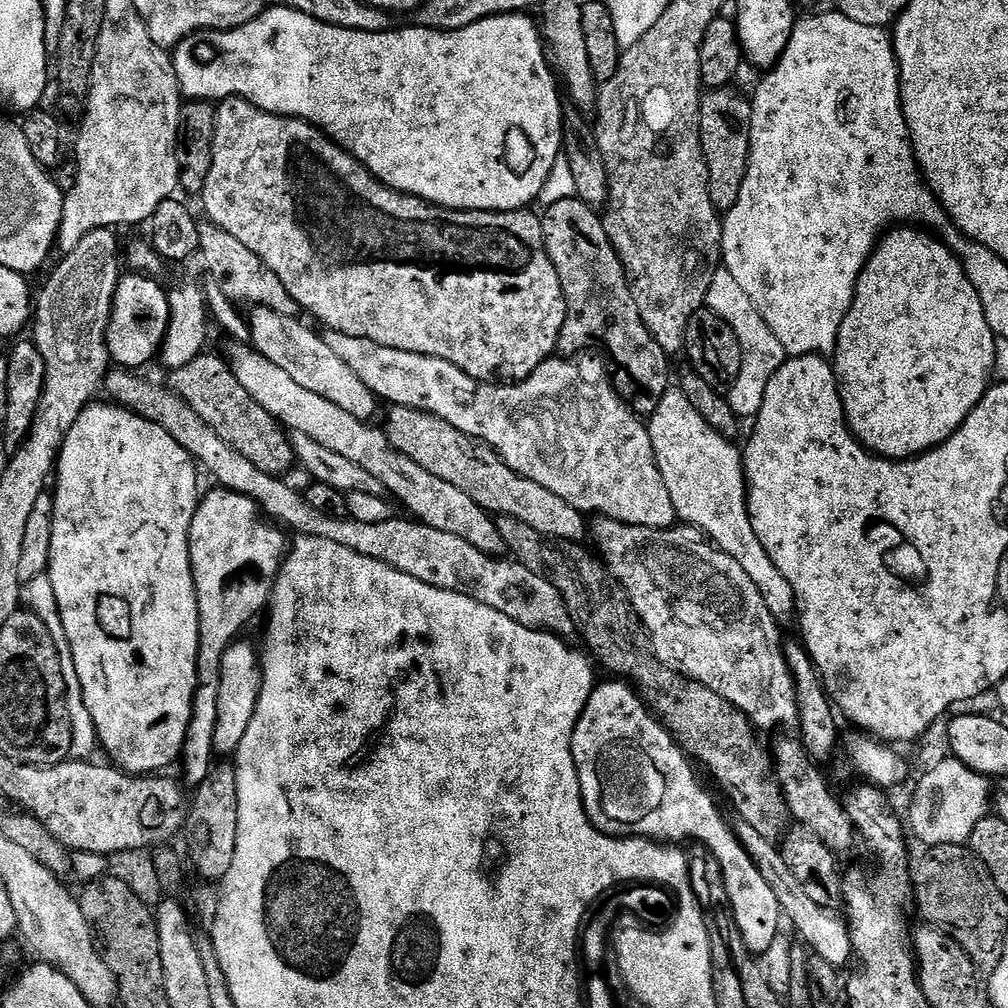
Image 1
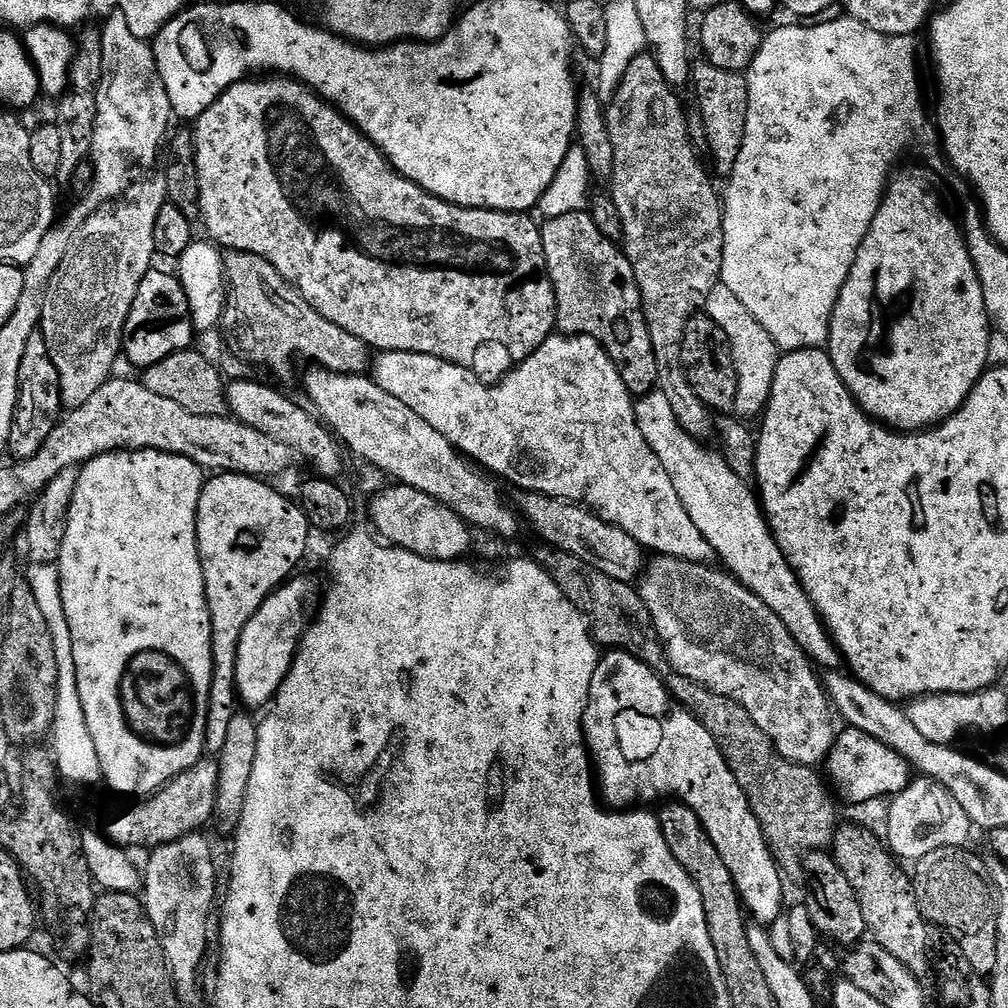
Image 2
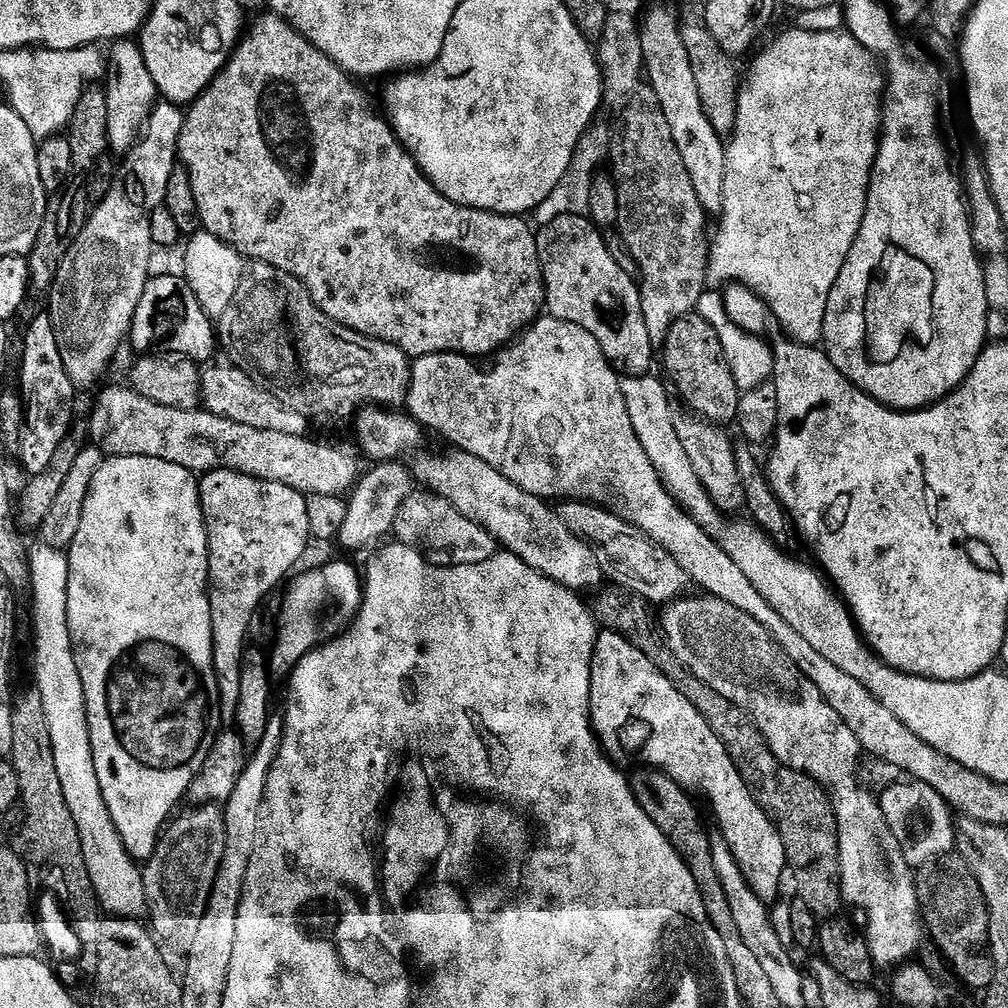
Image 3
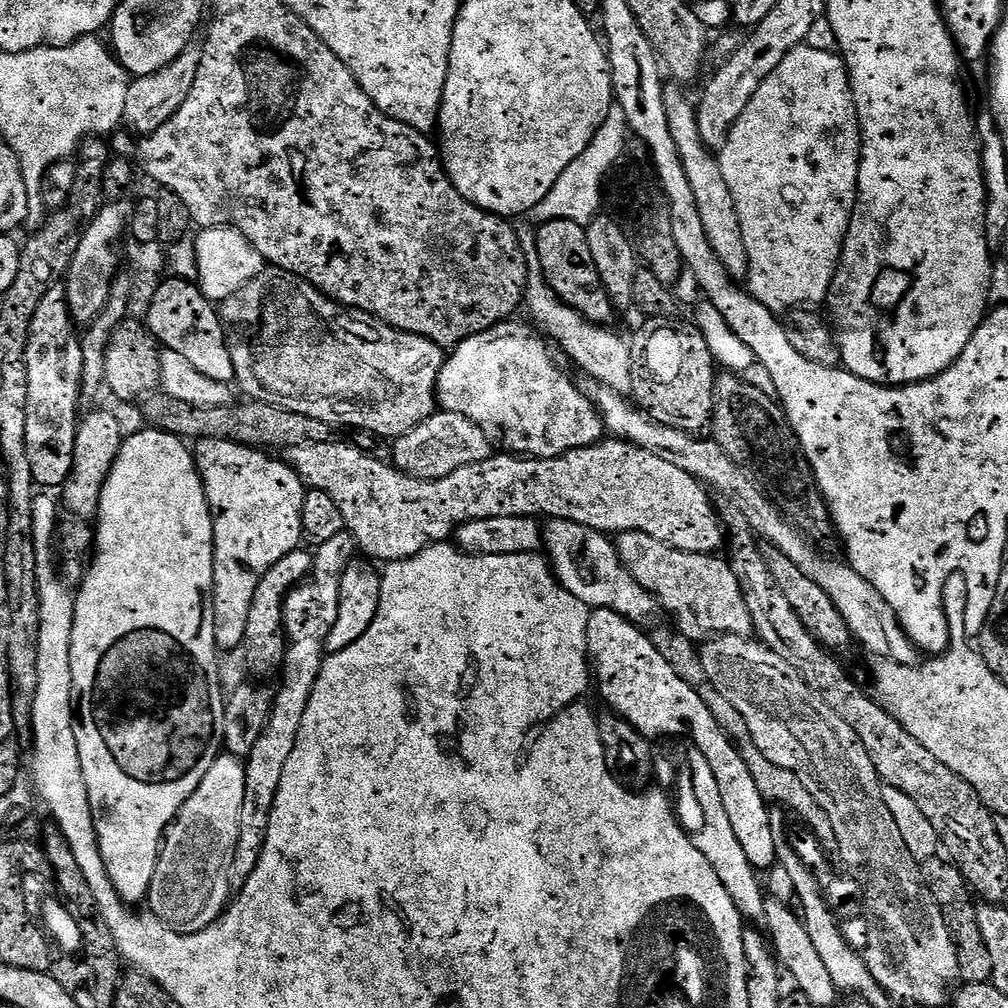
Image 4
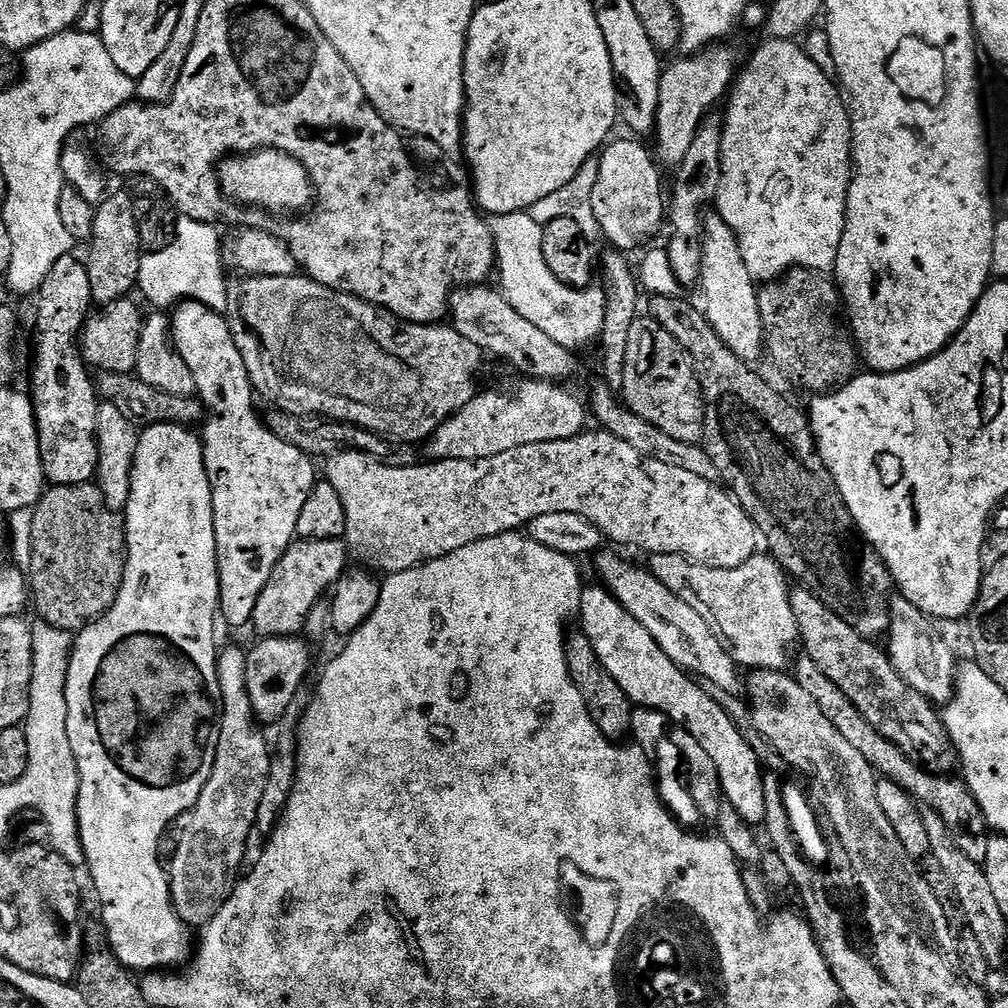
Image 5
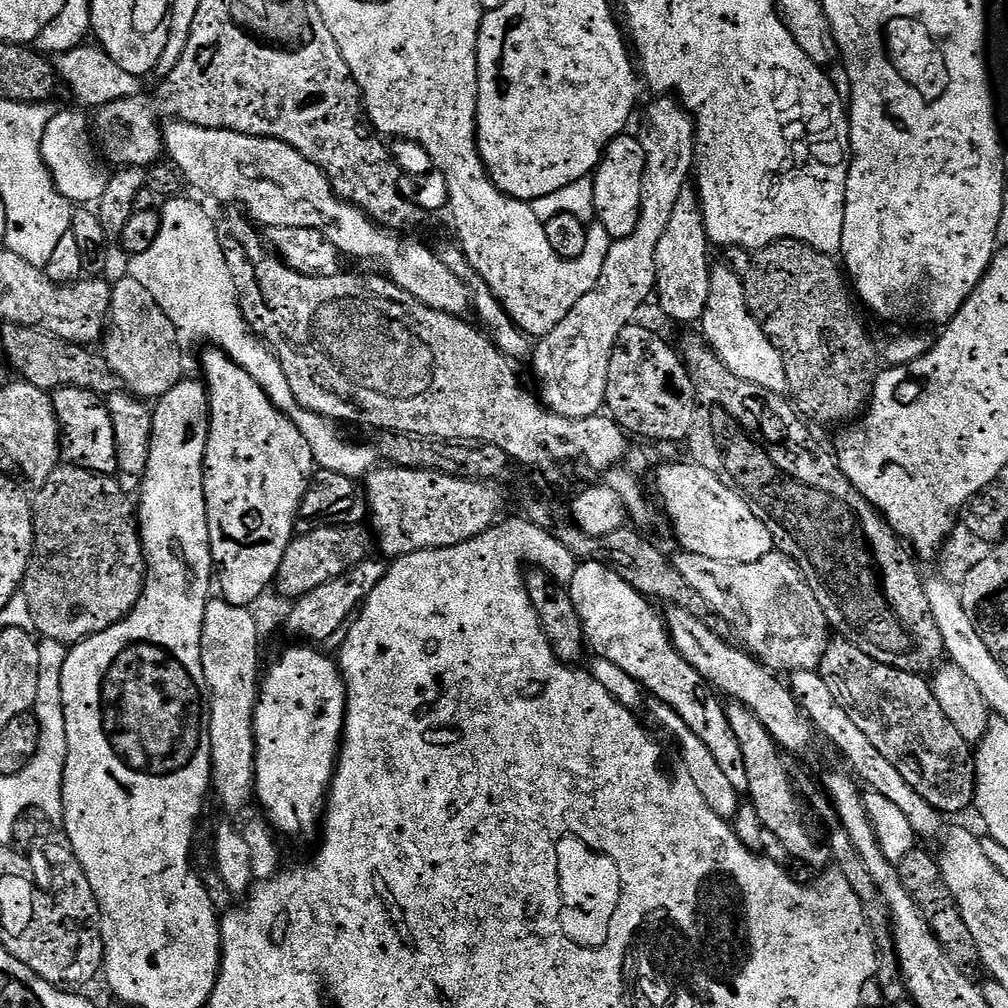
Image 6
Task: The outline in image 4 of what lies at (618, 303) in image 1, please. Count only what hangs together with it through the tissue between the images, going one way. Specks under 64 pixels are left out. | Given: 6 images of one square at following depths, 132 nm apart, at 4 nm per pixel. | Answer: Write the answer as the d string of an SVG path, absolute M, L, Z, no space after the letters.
M551 220L535 229L536 253L540 259L539 272L544 275L550 290L566 306L585 316L592 324L611 325L614 303L604 289L602 278L591 260L585 225L566 220Z

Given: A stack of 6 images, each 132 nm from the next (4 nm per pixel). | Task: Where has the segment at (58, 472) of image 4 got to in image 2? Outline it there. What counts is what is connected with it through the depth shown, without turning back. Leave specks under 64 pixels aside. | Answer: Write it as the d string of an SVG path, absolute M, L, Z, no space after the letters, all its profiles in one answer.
M37 330L30 334L30 342L26 342L26 350L22 357L20 371L20 397L16 407L16 417L12 427L12 441L8 444L7 455L13 461L29 460L42 450L42 442L50 438L50 430L62 419L60 402L60 379L58 370L50 358L50 350L46 346L44 333Z

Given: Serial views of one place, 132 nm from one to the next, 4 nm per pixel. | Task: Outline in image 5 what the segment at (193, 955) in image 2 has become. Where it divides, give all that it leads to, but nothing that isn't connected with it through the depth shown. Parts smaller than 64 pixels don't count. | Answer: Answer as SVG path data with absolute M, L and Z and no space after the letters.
M243 647L228 648L225 652L223 649L219 653L216 669L222 702L214 766L198 802L183 821L180 841L172 852L172 865L169 863L166 868L174 910L181 922L192 930L199 930L212 921L237 886L248 835L256 828L256 811L270 773L272 752L250 706L246 666Z

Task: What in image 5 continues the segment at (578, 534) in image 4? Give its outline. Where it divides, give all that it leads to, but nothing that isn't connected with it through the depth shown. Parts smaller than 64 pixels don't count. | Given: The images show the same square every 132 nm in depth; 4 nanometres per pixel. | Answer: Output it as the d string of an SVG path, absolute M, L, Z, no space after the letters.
M604 550L595 557L596 572L600 575L599 583L612 593L612 597L662 646L668 657L683 668L685 672L700 680L709 680L722 690L739 693L742 688L742 672L730 658L723 640L716 635L715 630L706 626L706 621L698 615L698 610L690 610L674 590L666 590L662 582L647 567L639 568L628 560Z

